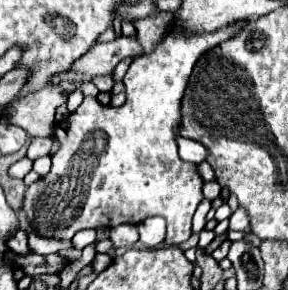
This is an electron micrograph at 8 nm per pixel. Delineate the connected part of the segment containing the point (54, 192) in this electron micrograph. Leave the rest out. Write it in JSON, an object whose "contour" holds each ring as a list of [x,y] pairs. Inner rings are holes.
{"contour":[[[232,22],[232,26],[226,26],[224,30],[214,30],[212,34],[196,34],[196,38],[184,38],[184,34],[176,34],[176,30],[172,30],[154,48],[152,54],[140,56],[130,64],[124,76],[124,84],[128,84],[128,98],[120,108],[104,106],[94,96],[86,96],[76,112],[72,112],[64,122],[56,124],[54,136],[60,146],[58,152],[54,152],[52,156],[52,170],[44,178],[34,182],[24,196],[22,210],[34,232],[56,240],[70,240],[74,232],[84,228],[114,228],[118,224],[138,224],[148,216],[162,216],[168,224],[168,246],[186,242],[192,234],[192,216],[204,198],[204,180],[198,174],[196,164],[184,162],[178,156],[176,128],[182,122],[180,108],[184,90],[200,54],[228,38],[234,38],[236,32],[240,32],[240,28],[244,28],[246,24],[248,22]],[[62,192],[64,196],[72,194],[72,198],[68,198],[68,202],[64,200],[64,204],[74,204],[78,210],[76,214],[62,214]]]}

